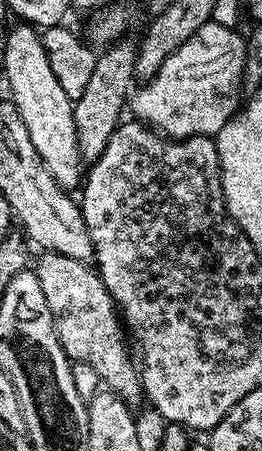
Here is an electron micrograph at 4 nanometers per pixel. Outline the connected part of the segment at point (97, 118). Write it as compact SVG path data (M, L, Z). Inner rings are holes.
M124 37L116 43L106 46L95 58L92 77L81 97L74 100L75 124L77 125L77 149L84 164L96 163L109 145L109 137L119 127L125 115L135 83L136 42ZM131 85L133 86L131 87ZM124 111L124 115L123 115Z

